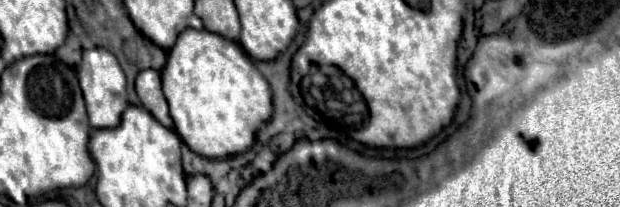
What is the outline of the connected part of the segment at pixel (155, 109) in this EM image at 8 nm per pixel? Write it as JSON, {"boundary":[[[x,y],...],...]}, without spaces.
{"boundary":[[[142,70],[136,78],[136,92],[142,106],[166,128],[172,128],[172,118],[168,112],[168,102],[162,92],[162,80],[158,70]]]}

